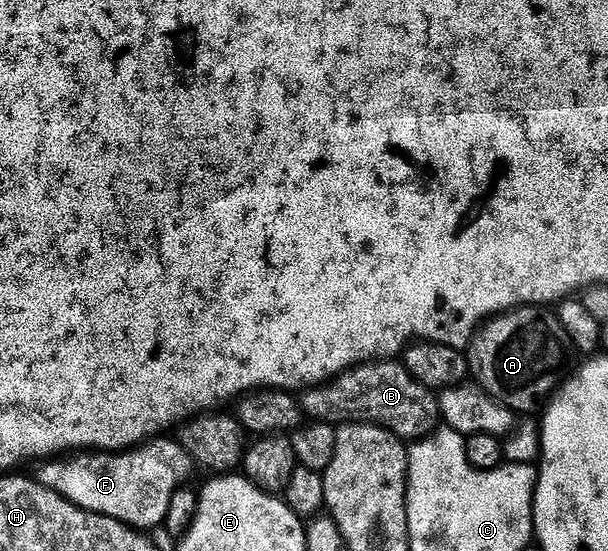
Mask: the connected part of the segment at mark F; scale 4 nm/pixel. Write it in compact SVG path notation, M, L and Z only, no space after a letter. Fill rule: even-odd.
M158 436L136 448L120 452L108 450L77 452L72 456L57 456L52 460L42 461L40 464L42 464L41 471L36 471L35 477L47 488L51 488L51 492L59 492L59 496L71 500L71 504L87 512L111 516L142 532L149 532L152 526L153 530L166 521L172 497L186 481L184 480L185 473L188 472L189 466L191 467L191 459L180 441L173 439L172 442L169 436Z

